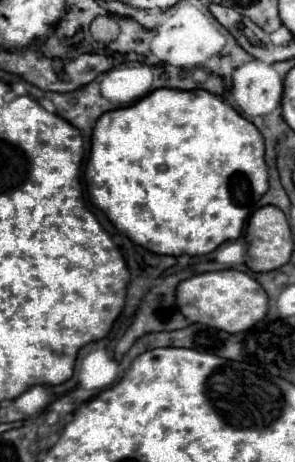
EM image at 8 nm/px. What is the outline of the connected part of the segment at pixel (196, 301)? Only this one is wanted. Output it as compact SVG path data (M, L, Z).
M220 270L220 272L196 274L180 282L176 288L176 306L180 314L186 316L190 322L236 334L252 328L266 316L268 296L264 288L246 272Z

